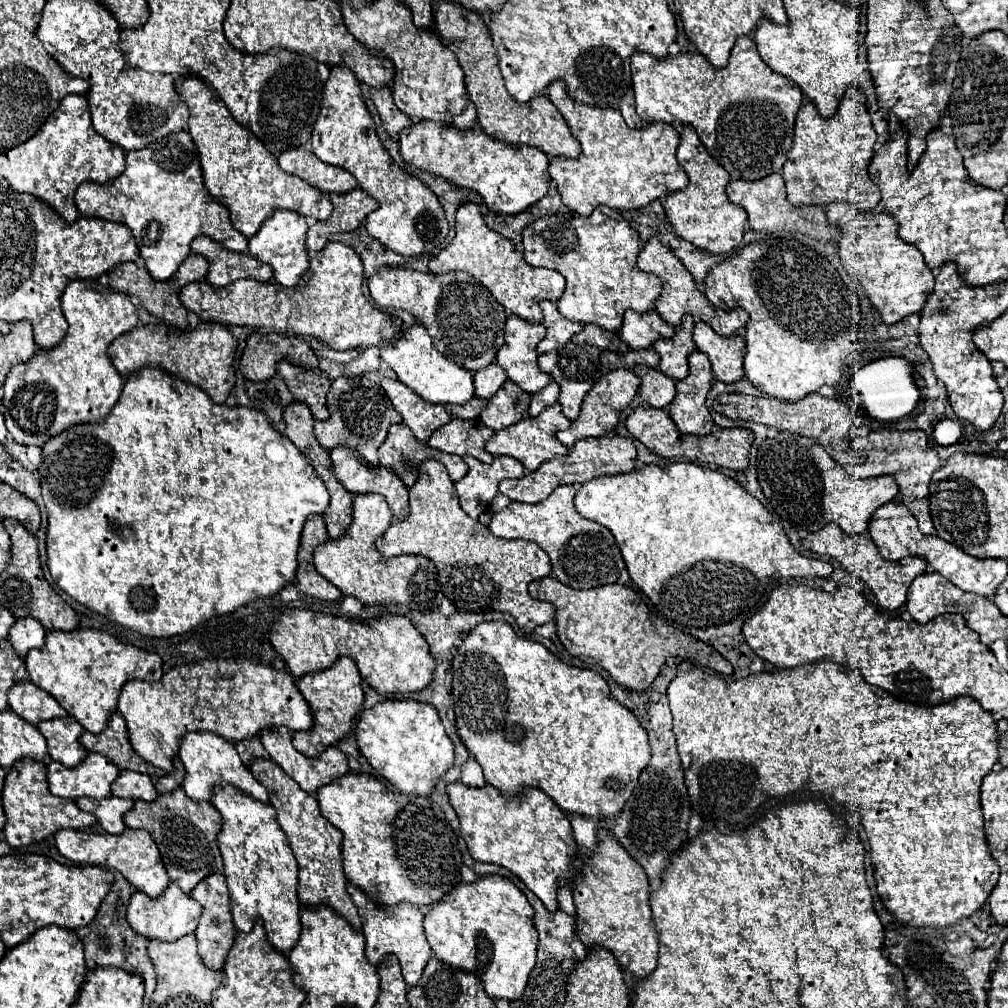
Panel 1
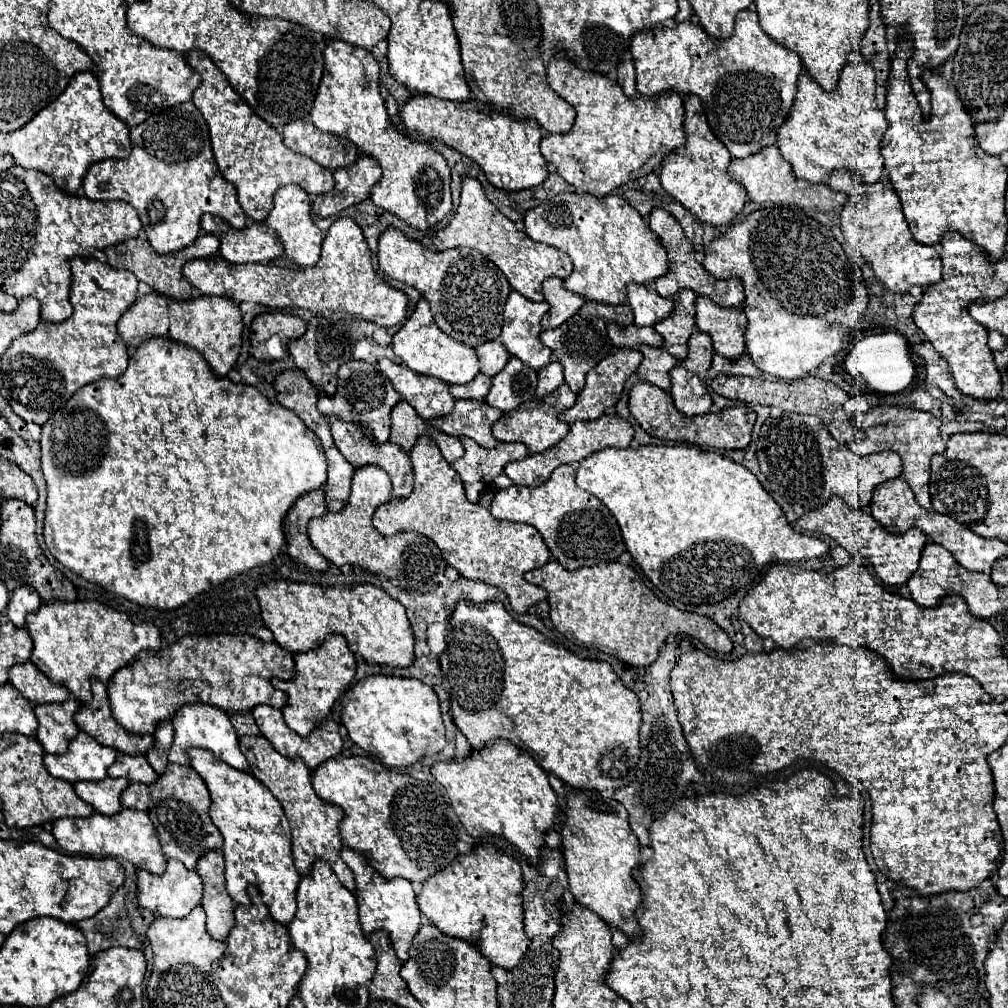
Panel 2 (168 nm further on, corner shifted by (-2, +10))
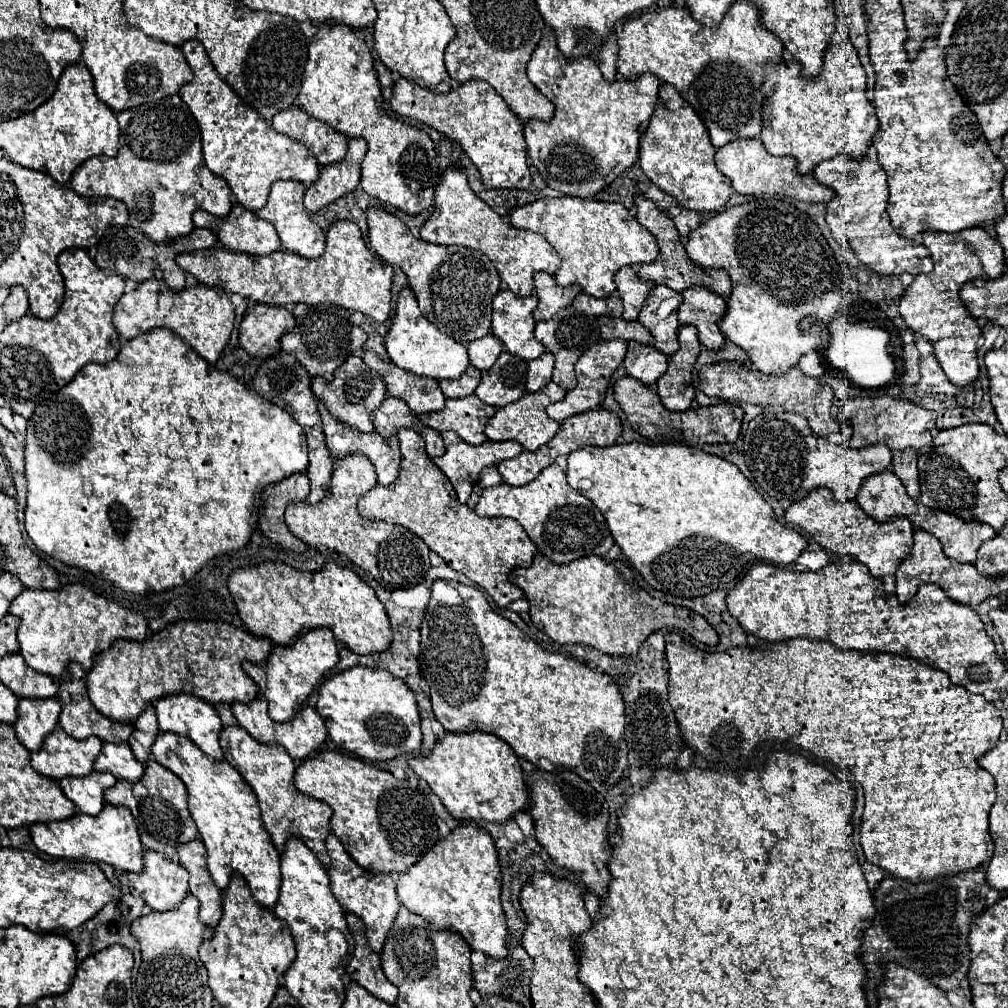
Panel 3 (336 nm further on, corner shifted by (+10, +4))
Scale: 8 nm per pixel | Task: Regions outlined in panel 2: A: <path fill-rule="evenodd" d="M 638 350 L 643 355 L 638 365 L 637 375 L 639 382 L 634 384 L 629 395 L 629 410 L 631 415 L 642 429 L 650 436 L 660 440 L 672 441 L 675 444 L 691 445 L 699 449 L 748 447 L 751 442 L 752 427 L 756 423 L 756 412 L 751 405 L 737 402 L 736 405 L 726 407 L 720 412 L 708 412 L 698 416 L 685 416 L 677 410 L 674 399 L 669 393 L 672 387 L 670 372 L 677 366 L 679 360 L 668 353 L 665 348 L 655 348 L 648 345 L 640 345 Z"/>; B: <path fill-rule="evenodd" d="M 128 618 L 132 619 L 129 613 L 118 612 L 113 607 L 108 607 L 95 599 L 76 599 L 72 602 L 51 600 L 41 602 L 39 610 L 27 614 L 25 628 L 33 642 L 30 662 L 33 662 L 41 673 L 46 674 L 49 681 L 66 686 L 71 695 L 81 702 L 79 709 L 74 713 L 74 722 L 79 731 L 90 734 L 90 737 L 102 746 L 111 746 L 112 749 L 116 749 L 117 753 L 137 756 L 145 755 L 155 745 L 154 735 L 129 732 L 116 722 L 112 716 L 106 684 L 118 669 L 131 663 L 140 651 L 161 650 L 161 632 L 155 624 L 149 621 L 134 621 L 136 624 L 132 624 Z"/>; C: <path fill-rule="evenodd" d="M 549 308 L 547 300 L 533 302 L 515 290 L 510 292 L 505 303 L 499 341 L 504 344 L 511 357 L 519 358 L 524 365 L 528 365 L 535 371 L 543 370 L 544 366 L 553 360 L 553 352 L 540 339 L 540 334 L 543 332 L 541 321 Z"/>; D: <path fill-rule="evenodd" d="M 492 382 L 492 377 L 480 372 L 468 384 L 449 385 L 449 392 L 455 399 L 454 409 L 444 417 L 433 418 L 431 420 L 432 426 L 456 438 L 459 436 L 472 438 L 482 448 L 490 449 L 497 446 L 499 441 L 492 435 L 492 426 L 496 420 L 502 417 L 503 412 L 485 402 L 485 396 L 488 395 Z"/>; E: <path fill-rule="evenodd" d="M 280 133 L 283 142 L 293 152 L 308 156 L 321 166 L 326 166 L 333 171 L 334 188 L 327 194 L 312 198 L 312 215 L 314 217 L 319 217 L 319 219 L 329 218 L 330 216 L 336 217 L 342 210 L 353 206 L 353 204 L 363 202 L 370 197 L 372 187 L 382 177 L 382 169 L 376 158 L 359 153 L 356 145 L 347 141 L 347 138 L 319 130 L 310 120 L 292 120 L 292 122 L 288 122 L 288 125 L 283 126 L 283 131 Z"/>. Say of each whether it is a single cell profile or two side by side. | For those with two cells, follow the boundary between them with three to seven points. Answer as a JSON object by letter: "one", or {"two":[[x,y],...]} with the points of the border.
{"A":{"two":[[640,381],[649,381],[668,391]]},"B":{"two":[[105,685],[97,677],[93,677],[90,680],[91,697],[88,702],[81,703]]},"C":"one","D":{"two":[[484,399],[461,398],[455,400]]},"E":{"two":[[359,153],[350,165],[335,167],[332,170]]}}

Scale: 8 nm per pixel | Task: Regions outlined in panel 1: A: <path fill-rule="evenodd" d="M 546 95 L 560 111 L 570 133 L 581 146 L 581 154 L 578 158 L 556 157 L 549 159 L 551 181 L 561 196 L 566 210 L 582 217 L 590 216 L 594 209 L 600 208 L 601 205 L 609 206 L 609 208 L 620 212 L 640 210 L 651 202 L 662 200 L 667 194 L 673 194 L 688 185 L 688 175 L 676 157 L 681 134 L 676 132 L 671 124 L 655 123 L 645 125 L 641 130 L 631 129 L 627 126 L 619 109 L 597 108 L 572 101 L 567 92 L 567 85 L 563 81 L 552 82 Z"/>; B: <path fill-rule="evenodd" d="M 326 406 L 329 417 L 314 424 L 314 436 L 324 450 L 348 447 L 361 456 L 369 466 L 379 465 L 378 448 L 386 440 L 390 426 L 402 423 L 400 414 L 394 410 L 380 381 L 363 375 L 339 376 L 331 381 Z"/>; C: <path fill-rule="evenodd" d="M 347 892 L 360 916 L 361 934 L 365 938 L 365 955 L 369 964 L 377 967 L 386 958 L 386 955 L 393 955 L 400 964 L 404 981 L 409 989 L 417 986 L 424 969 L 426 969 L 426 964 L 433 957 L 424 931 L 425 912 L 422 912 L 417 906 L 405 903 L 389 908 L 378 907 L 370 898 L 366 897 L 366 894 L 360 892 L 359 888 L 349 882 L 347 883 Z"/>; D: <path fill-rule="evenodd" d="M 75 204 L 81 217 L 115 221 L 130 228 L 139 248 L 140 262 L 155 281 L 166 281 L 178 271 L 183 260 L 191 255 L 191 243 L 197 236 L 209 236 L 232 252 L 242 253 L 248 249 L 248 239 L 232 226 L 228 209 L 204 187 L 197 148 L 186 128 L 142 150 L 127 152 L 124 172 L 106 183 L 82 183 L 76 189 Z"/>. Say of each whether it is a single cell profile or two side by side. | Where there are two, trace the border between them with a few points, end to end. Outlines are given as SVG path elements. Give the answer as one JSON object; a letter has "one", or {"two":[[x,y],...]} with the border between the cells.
{"A":"one","B":"one","C":"one","D":"one"}

